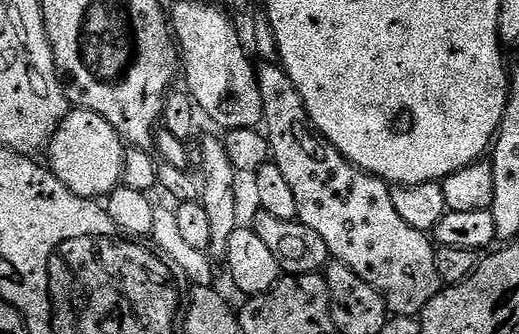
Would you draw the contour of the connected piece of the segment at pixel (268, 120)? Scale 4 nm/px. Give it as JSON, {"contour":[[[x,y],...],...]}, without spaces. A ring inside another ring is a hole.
{"contour":[[[260,65],[257,70],[257,77],[259,79],[259,91],[261,92],[261,104],[263,105],[262,125],[265,127],[267,143],[271,146],[271,158],[275,166],[281,168],[281,172],[285,176],[285,181],[293,188],[293,197],[297,199],[298,221],[304,222],[309,228],[313,228],[313,232],[317,232],[317,236],[321,236],[321,240],[325,240],[325,248],[327,249],[328,255],[330,255],[334,261],[353,268],[353,272],[357,272],[357,276],[361,276],[361,280],[365,280],[365,284],[372,286],[373,289],[383,297],[388,311],[390,311],[392,315],[400,318],[415,318],[416,316],[422,315],[423,309],[434,300],[441,289],[439,273],[437,272],[437,260],[435,259],[437,250],[433,245],[432,239],[422,230],[409,228],[409,224],[405,224],[405,220],[401,220],[401,216],[397,216],[397,208],[393,208],[393,196],[391,195],[391,186],[388,185],[388,183],[378,178],[376,174],[367,174],[359,166],[354,166],[346,156],[341,152],[337,152],[337,148],[328,138],[324,138],[323,135],[315,129],[315,125],[311,123],[311,117],[305,108],[305,104],[301,100],[301,96],[297,92],[297,88],[291,83],[286,72],[283,71],[282,65]]]}

